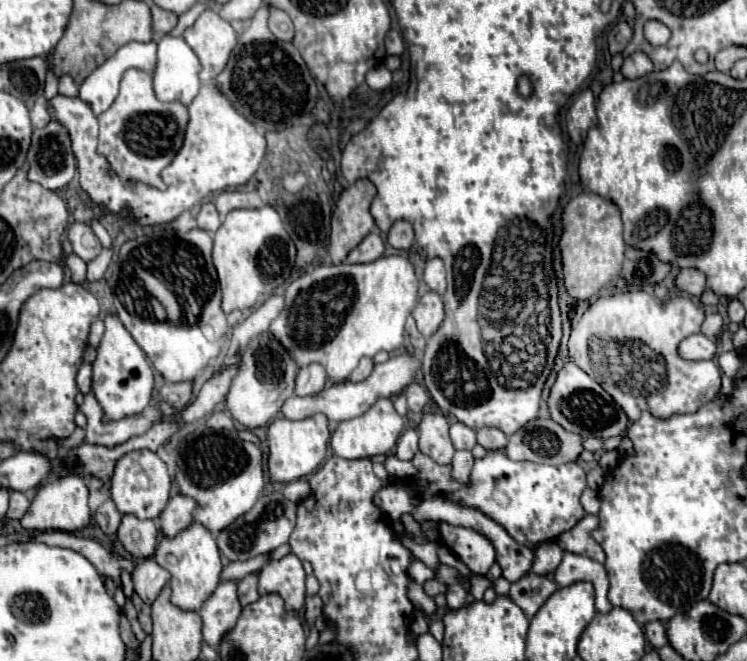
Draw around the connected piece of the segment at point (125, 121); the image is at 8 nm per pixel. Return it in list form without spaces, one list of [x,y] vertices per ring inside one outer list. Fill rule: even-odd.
[[[130,69],[120,81],[120,93],[116,101],[98,117],[98,121],[98,153],[106,155],[118,175],[122,175],[122,179],[126,181],[142,181],[154,187],[162,187],[160,171],[174,159],[176,151],[182,147],[188,109],[178,101],[158,101],[152,89],[152,75],[146,71]]]

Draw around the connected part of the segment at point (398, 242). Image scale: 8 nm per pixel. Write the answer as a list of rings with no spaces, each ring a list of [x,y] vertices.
[[[396,221],[390,231],[388,231],[388,243],[394,247],[394,249],[400,249],[400,251],[406,251],[412,247],[412,241],[414,241],[414,229],[408,221]]]

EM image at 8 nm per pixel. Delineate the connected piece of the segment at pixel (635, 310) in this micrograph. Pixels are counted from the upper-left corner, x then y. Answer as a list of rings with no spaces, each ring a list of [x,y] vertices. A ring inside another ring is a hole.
[[[624,291],[612,297],[600,297],[596,303],[588,307],[580,323],[570,333],[568,341],[570,361],[576,363],[582,371],[586,371],[596,383],[600,383],[602,389],[608,391],[612,399],[626,411],[630,421],[638,419],[642,411],[650,411],[660,419],[668,419],[674,413],[694,413],[704,403],[712,401],[722,387],[720,367],[714,365],[714,361],[686,361],[680,359],[676,353],[678,343],[686,335],[690,335],[690,329],[700,329],[702,321],[704,321],[702,303],[696,303],[692,299],[672,297],[660,301],[658,297],[646,291]],[[634,341],[648,347],[642,359],[636,357],[636,361],[634,361]]]

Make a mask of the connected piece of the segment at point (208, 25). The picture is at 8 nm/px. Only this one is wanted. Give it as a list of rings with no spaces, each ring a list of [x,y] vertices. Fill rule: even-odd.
[[[204,11],[182,37],[200,59],[200,79],[204,83],[212,81],[214,75],[222,71],[236,43],[234,29],[228,21],[220,19],[216,11]]]

